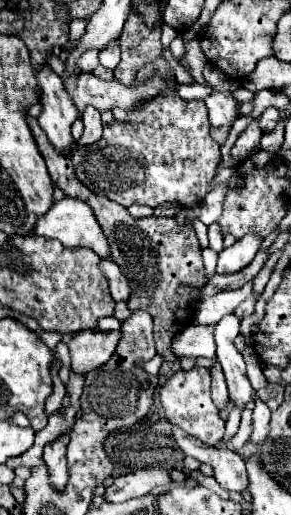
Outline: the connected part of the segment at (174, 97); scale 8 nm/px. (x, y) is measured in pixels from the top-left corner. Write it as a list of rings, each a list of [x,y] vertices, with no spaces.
[[[168,92],[152,98],[138,106],[138,110],[128,110],[128,120],[112,120],[104,124],[104,136],[90,144],[78,146],[72,156],[76,178],[84,182],[88,190],[98,196],[106,196],[112,202],[128,208],[132,204],[160,206],[164,202],[178,202],[180,206],[198,206],[208,194],[208,184],[214,178],[216,166],[220,164],[220,146],[210,138],[208,110],[202,100],[182,100],[176,92]]]

